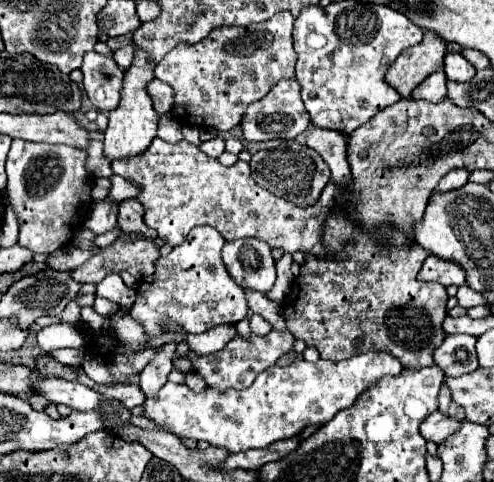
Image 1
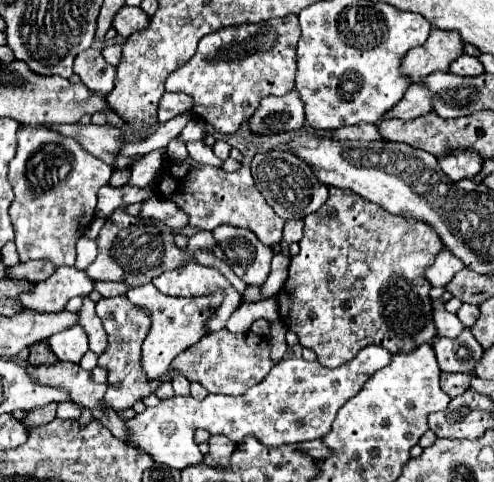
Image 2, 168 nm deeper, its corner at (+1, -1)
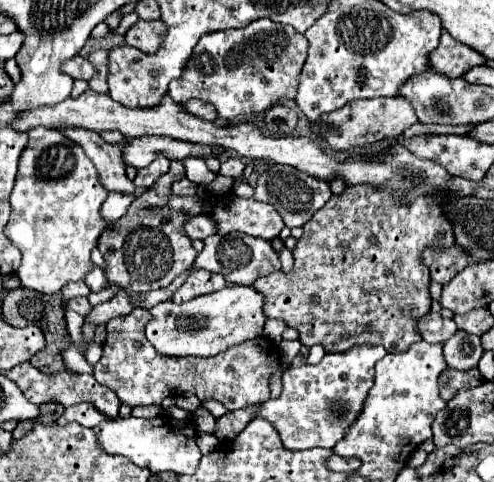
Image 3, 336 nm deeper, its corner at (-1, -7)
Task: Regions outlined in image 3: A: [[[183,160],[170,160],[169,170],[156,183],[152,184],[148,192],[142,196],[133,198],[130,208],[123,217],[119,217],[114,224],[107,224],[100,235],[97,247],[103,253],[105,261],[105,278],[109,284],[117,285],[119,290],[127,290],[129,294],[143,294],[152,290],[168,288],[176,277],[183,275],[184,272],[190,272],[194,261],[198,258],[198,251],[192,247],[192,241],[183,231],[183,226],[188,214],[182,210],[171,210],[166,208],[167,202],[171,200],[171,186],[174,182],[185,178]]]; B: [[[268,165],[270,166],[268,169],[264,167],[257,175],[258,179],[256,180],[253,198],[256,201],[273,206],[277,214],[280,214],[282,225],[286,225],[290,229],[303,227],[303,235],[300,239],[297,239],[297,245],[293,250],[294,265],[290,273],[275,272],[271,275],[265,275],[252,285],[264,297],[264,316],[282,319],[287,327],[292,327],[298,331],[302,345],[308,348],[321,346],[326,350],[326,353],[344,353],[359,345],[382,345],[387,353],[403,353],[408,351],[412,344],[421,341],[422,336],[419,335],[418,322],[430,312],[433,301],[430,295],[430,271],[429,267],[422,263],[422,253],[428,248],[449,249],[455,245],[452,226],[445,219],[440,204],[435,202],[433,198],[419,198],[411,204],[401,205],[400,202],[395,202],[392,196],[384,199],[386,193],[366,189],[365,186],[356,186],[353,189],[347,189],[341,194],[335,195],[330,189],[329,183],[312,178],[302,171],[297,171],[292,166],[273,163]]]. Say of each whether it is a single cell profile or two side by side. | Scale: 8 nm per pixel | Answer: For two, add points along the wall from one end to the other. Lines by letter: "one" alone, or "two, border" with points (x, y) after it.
A: one
B: two, border (332, 193), (318, 210), (303, 226)

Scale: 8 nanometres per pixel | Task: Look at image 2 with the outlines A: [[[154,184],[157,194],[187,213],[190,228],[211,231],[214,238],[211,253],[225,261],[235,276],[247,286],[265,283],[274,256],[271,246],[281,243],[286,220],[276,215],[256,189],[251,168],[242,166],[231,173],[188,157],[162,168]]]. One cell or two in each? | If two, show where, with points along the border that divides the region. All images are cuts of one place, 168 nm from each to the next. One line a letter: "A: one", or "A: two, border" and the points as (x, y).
A: two, border (211, 232), (220, 224), (241, 226), (253, 232), (270, 246)

